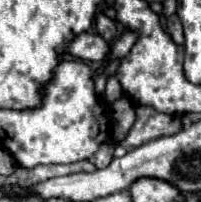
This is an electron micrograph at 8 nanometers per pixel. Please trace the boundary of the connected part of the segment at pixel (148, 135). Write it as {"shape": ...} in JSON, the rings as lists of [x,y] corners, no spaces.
{"shape":[[[136,106],[136,122],[132,124],[126,138],[120,140],[120,144],[124,148],[134,148],[134,146],[140,146],[144,142],[156,140],[160,136],[176,134],[180,128],[182,128],[180,118],[160,114],[150,106]]]}

